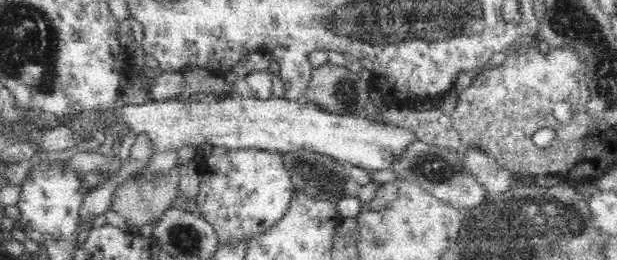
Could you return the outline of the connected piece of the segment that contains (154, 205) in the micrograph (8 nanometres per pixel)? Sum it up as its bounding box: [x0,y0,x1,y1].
[111,172,179,226]

